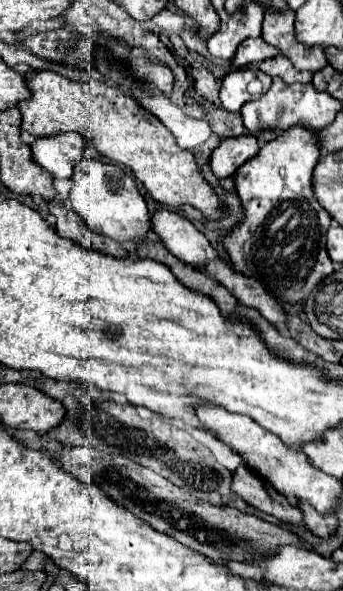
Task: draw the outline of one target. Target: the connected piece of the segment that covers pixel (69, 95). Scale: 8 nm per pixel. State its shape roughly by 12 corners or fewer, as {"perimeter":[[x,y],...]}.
{"perimeter":[[32,73],[22,131],[78,131],[154,201],[222,219],[194,155],[106,81]]}

